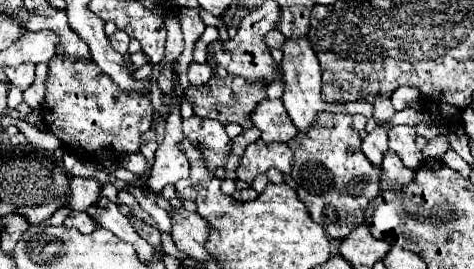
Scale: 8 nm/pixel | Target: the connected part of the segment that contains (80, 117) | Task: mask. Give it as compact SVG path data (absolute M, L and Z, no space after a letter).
M53 57L49 61L47 93L41 107L41 119L47 129L51 129L61 145L79 155L87 157L87 149L107 149L101 157L105 163L115 161L115 155L137 153L141 145L141 133L151 127L153 105L149 97L135 97L123 93L101 69L89 59L69 61L69 57Z

